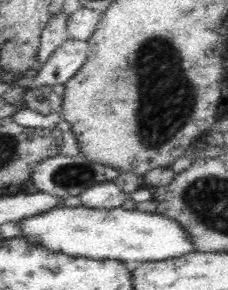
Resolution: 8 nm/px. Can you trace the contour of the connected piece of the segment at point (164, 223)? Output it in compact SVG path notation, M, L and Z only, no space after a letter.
M58 206L44 214L18 220L24 239L32 245L53 250L71 257L124 262L160 262L196 252L190 233L173 218L158 213L126 210Z

